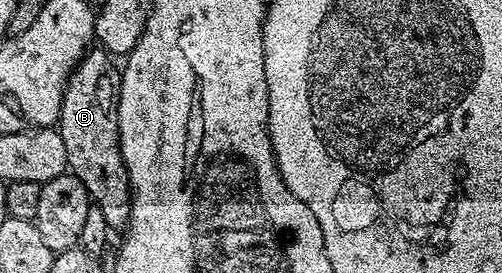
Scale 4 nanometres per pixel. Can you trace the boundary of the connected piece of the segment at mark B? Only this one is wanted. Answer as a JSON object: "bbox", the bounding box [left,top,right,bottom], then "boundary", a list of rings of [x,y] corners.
{"bbox":[57,49,131,229],"boundary":[[[102,49],[88,50],[67,82],[57,130],[61,141],[65,141],[70,174],[75,174],[83,182],[81,187],[86,198],[105,213],[107,224],[113,229],[123,229],[131,212],[131,186],[119,148],[121,71],[115,63],[116,60]]]}

